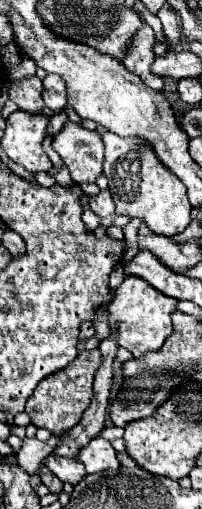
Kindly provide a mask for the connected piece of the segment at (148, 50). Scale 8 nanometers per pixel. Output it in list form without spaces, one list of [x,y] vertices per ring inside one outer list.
[[[142,22],[142,28],[132,36],[124,56],[122,56],[122,64],[128,70],[136,70],[136,76],[140,76],[142,80],[150,80],[150,88],[154,90],[162,90],[164,80],[152,72],[152,62],[156,60],[154,54],[154,44],[156,44],[156,36],[154,30]]]

